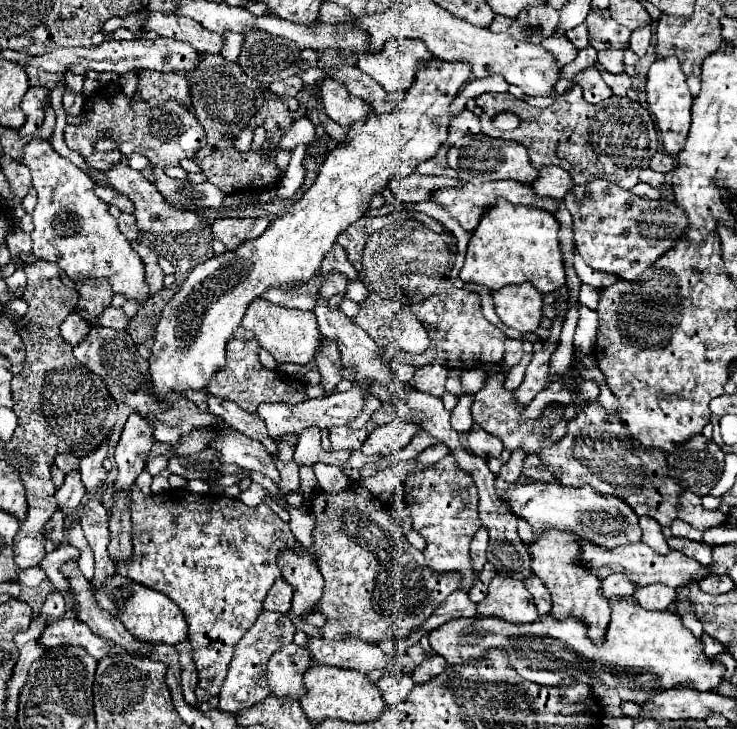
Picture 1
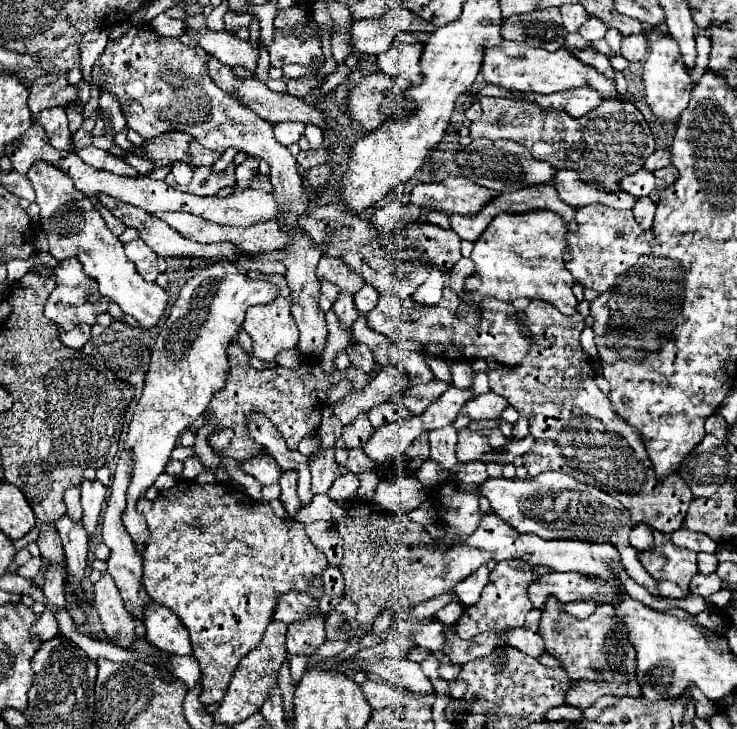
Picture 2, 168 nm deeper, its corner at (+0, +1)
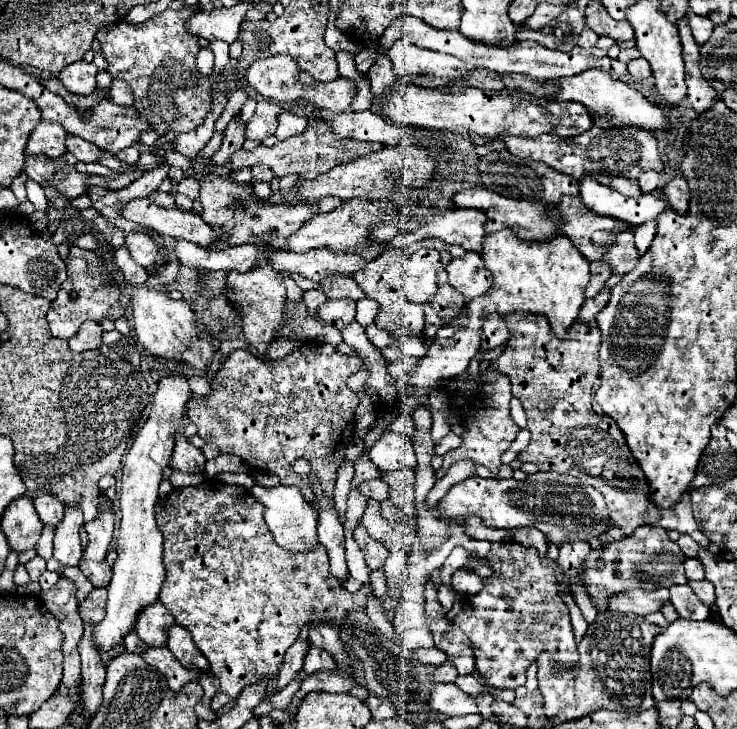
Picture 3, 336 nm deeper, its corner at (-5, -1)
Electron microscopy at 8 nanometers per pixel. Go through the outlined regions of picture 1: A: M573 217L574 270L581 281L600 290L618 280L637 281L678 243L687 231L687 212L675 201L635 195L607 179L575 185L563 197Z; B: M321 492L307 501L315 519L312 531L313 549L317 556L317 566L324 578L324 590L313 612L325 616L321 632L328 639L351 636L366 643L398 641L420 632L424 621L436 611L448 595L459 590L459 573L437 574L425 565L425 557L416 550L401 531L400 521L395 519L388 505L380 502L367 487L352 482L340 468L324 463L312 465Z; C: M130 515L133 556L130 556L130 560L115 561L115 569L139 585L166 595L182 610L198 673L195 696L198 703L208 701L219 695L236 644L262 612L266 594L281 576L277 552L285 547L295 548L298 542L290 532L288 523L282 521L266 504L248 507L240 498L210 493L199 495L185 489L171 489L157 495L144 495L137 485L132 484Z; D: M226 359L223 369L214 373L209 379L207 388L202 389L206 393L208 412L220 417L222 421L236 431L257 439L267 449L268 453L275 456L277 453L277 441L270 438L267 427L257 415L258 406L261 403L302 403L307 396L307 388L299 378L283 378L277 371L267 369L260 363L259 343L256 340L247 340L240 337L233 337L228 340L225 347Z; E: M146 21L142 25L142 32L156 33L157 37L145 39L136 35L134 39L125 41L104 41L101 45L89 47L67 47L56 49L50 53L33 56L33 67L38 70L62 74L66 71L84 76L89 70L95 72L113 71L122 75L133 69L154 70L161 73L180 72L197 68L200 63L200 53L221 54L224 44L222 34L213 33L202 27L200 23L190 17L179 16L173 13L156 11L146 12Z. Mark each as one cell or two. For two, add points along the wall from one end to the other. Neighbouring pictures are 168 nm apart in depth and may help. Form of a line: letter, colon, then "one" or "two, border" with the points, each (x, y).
A: two, border (575, 245), (587, 264), (598, 271), (611, 272), (619, 279)
B: two, border (351, 481), (346, 488), (338, 492), (321, 492)
C: one
D: two, border (206, 390), (209, 390), (218, 397), (235, 402), (247, 412), (255, 413)
E: two, border (157, 36), (184, 41), (200, 52)

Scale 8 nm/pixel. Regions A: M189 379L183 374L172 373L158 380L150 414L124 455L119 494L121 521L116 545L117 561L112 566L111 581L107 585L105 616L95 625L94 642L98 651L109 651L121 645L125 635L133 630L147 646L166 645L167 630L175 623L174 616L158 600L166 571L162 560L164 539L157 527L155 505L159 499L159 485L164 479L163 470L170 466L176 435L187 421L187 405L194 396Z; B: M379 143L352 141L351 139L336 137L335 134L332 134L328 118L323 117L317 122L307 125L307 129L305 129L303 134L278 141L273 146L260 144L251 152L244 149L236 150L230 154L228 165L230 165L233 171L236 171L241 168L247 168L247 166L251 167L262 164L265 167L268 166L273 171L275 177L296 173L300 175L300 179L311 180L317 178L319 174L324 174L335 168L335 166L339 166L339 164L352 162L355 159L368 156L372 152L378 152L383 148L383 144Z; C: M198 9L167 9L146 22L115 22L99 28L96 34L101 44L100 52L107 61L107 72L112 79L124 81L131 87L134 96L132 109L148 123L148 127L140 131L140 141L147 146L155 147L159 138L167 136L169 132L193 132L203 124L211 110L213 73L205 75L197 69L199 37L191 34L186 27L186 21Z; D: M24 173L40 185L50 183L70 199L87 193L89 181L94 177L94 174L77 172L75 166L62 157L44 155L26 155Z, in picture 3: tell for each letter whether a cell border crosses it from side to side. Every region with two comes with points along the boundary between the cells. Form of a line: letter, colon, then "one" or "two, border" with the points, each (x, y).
A: two, border (157, 600), (145, 605), (138, 612), (133, 626), (134, 629)
B: one
C: one
D: one

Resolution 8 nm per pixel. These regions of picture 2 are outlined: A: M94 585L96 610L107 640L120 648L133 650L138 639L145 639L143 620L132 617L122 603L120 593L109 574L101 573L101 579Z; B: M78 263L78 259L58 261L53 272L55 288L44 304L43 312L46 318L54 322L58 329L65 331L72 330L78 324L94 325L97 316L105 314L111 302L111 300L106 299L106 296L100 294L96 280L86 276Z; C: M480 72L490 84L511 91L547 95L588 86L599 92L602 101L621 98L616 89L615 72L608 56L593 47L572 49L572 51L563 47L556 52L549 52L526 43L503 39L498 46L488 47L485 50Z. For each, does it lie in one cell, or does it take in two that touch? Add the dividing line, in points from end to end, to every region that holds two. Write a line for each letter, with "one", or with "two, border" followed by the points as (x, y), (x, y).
A: one
B: one
C: two, border (571, 51), (579, 61), (586, 63), (613, 79)

